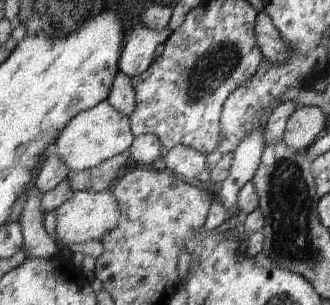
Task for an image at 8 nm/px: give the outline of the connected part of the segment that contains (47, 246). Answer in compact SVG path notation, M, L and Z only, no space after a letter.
M33 185L26 194L26 201L18 220L28 252L27 259L51 257L61 252L61 247L49 237L43 225L46 214L41 208L41 201L44 194Z

